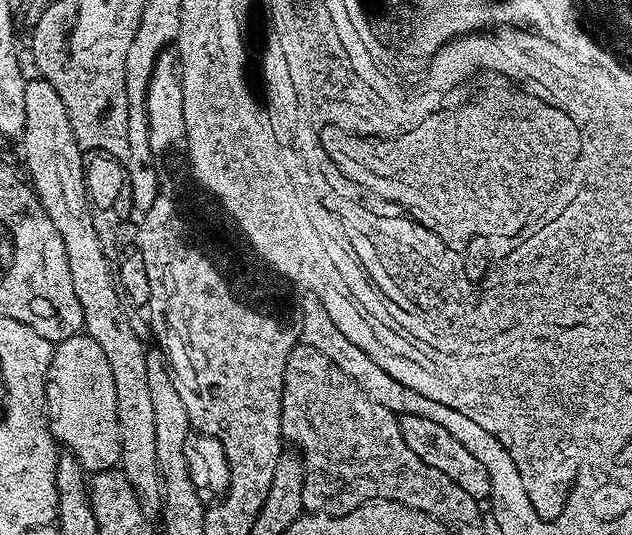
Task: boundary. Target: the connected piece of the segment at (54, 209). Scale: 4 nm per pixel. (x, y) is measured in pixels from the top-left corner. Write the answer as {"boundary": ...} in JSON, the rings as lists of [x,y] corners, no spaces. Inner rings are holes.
{"boundary":[[[30,79],[24,87],[24,102],[25,120],[20,142],[26,156],[26,169],[30,172],[28,181],[44,211],[48,211],[48,219],[56,223],[60,239],[64,239],[68,271],[72,271],[72,287],[76,287],[76,299],[80,299],[80,308],[84,311],[85,336],[96,339],[112,370],[112,383],[116,383],[116,423],[120,431],[122,474],[128,483],[132,483],[142,510],[154,519],[162,507],[162,480],[156,463],[156,418],[148,392],[148,349],[142,346],[145,345],[143,338],[136,335],[134,321],[126,314],[127,306],[116,280],[115,266],[100,247],[86,194],[84,153],[72,135],[72,123],[68,123],[64,101],[56,95],[52,83]]]}

